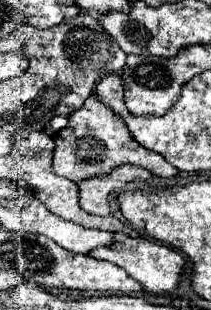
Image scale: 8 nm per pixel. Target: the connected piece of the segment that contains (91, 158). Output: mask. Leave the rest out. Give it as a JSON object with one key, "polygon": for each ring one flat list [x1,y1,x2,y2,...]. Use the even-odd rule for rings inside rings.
{"polygon":[[89,96,83,108,79,108,69,116,67,128,59,130,53,138,57,144,53,156,53,172,73,182,81,182,99,174,109,174,113,168,123,164,147,168,161,178,171,178,179,174,179,170,173,168,161,154,143,150,139,144,135,144,131,136,127,136,125,124,119,120,119,116,115,116,109,108,105,108,105,104,99,104,99,98,95,96]]}

